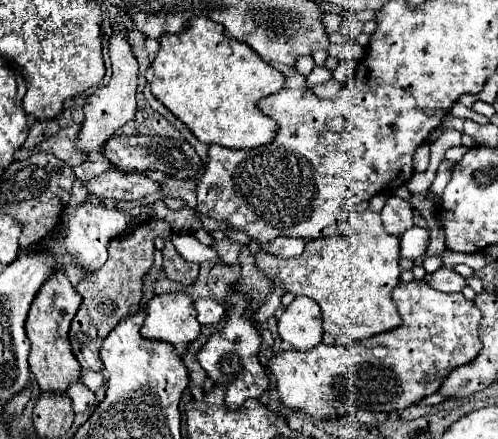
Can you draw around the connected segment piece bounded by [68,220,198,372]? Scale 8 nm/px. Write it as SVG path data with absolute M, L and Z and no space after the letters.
M164 220L134 222L134 226L128 232L110 240L106 264L96 272L88 272L80 280L76 290L82 294L84 302L82 302L78 314L72 320L68 336L70 336L72 352L74 352L74 356L76 356L76 360L80 362L82 368L88 368L88 370L94 370L94 372L102 370L102 362L100 362L98 352L100 352L100 346L102 346L104 338L108 336L108 332L112 328L116 328L116 324L122 318L126 318L128 314L132 314L138 308L138 302L140 302L140 296L142 296L142 278L150 270L150 262L152 262L154 238L162 238L164 244L166 244L164 246L166 276L170 280L182 284L182 286L190 286L190 284L196 282L198 264L182 260L182 256L172 246L170 236L172 236L172 228Z

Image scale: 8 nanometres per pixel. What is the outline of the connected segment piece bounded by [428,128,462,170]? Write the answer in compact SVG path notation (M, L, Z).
M446 128L444 134L442 134L434 144L432 144L432 154L430 154L430 166L428 166L428 168L438 170L440 162L444 160L444 152L446 152L448 148L460 144L460 136L462 136L460 132L452 130L452 128Z

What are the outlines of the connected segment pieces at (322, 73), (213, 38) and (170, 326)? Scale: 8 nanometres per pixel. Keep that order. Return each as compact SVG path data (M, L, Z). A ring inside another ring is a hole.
M316 66L316 68L312 70L312 74L306 78L306 82L308 82L308 88L314 88L314 86L320 86L320 84L328 82L330 78L332 78L332 74L330 74L326 68Z
M206 16L192 18L178 34L164 34L160 38L160 50L152 62L154 80L150 82L152 94L178 118L188 130L204 144L220 144L224 148L258 148L270 142L276 134L276 124L264 116L256 102L264 96L276 94L284 86L284 76L266 64L250 46L242 42L228 42L224 26L218 26Z
M156 294L146 304L142 338L176 344L190 344L200 336L196 308L188 294Z

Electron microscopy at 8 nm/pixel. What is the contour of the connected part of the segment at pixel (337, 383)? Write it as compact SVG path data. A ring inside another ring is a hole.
M412 280L408 284L400 282L392 290L392 300L398 308L398 314L402 316L402 326L390 332L372 336L350 348L318 344L308 352L296 352L296 350L278 352L270 360L270 370L278 380L278 392L284 406L306 412L314 418L336 418L338 412L354 414L360 408L368 412L404 410L412 404L418 404L422 398L438 392L438 388L454 368L468 364L478 356L482 346L478 338L478 322L482 314L472 300L466 300L462 294L438 292L430 288L426 280ZM372 352L386 352L386 356L376 358Z

